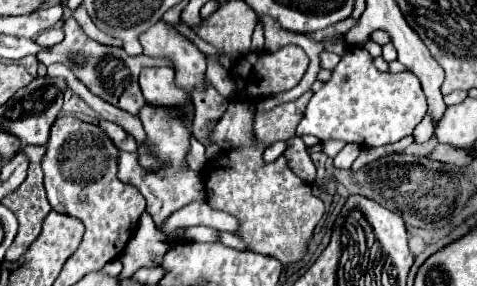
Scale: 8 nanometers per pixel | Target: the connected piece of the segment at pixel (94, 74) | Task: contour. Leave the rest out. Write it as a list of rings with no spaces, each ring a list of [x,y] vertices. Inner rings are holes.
[[[70,17],[63,23],[63,31],[66,33],[64,41],[54,45],[52,49],[48,51],[42,51],[38,55],[38,61],[42,65],[50,65],[50,63],[64,63],[68,67],[72,67],[72,71],[78,75],[78,79],[94,93],[98,95],[100,99],[116,105],[118,109],[124,109],[126,113],[132,113],[132,115],[138,115],[140,109],[144,107],[144,97],[140,93],[140,85],[138,85],[138,77],[140,77],[140,71],[146,67],[146,63],[150,65],[168,65],[172,67],[172,61],[170,59],[160,59],[160,57],[146,57],[146,55],[138,55],[138,57],[130,57],[126,55],[126,51],[122,47],[106,47],[106,45],[100,45],[98,41],[90,39],[82,28],[78,25],[77,21]],[[70,53],[82,53],[86,57],[86,63],[82,67],[74,67],[72,61],[68,59]]]

